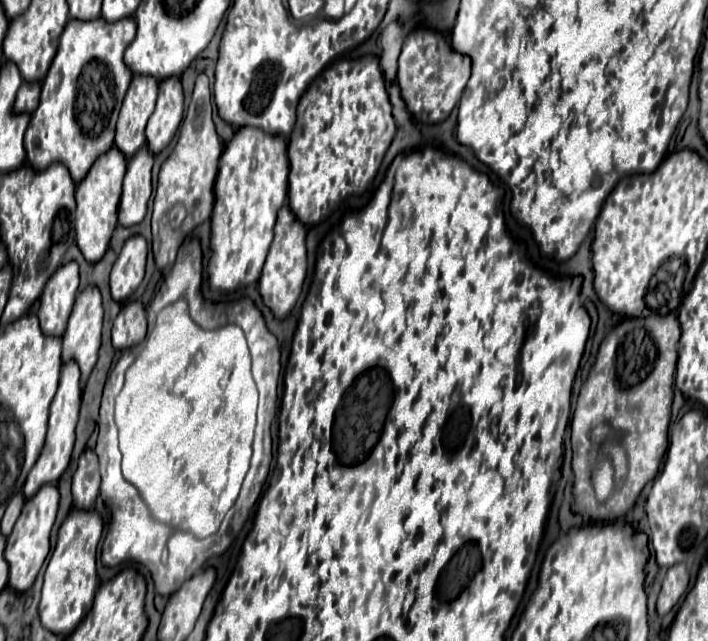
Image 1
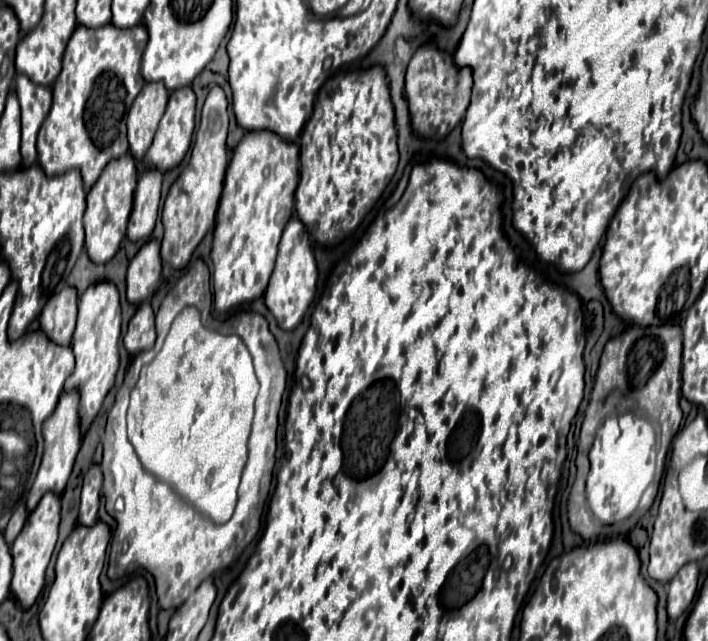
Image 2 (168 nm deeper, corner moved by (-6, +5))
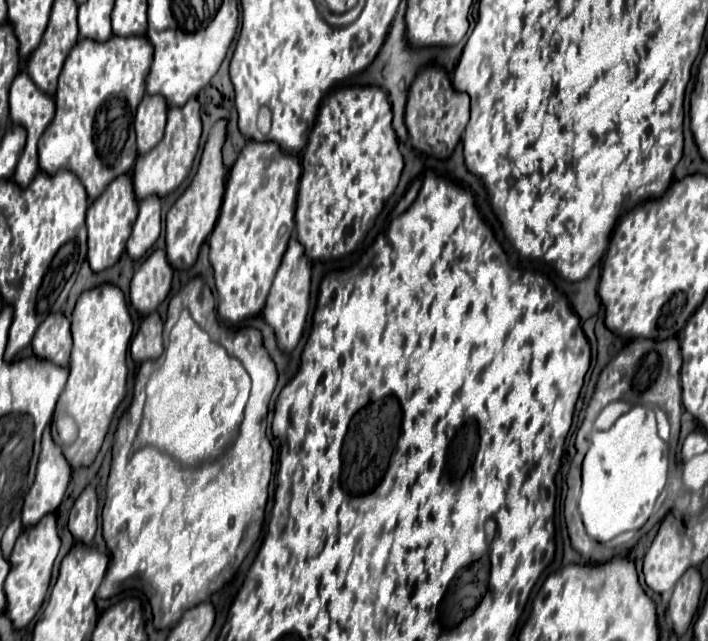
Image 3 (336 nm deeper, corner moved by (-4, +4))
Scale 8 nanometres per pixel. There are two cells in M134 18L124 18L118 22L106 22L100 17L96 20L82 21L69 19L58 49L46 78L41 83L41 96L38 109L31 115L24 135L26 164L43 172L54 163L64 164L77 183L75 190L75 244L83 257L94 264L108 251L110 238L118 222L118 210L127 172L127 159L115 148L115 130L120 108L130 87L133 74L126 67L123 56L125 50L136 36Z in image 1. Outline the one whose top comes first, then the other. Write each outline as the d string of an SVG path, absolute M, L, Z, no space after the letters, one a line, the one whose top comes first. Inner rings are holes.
M102 17L89 21L69 19L60 35L54 61L41 83L38 109L31 115L24 135L26 164L35 172L43 172L54 163L64 164L74 182L81 183L95 160L115 147L118 115L133 77L123 56L130 43L134 41L136 31L134 18L124 18L112 23L106 22Z
M112 147L109 152L95 160L85 179L77 183L75 190L75 244L83 257L94 264L103 258L108 251L110 238L118 222L118 210L123 189L123 180L127 172L127 159L118 148Z

